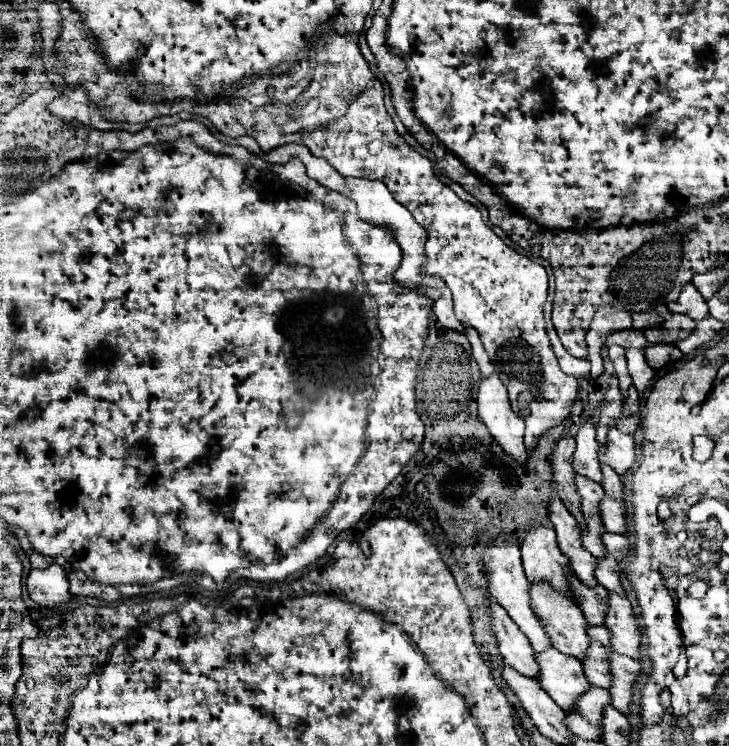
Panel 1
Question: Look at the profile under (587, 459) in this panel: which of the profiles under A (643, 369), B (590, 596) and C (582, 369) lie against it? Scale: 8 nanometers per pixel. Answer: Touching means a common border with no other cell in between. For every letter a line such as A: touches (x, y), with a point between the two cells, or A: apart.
A: apart
B: apart
C: apart

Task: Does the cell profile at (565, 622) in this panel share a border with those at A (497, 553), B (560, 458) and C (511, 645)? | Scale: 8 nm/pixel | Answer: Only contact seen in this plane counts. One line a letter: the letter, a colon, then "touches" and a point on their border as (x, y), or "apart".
A: touches (538, 616)
B: apart
C: apart

